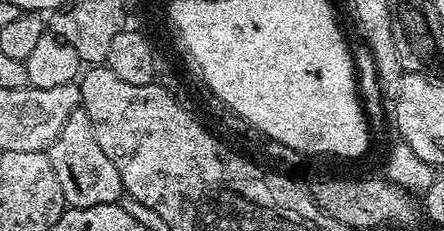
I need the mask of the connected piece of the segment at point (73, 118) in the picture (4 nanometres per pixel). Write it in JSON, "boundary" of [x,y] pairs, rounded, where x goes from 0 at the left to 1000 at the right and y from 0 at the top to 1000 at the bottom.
{"boundary":[[[171,468],[151,494],[140,563],[106,662],[124,727],[124,762],[133,762],[128,805],[142,814],[142,848],[158,896],[214,900],[223,883],[257,883],[270,861],[264,853],[275,853],[268,745],[259,745],[259,710],[250,710],[232,641],[223,641],[214,554],[205,554],[205,519],[187,468]]]}

